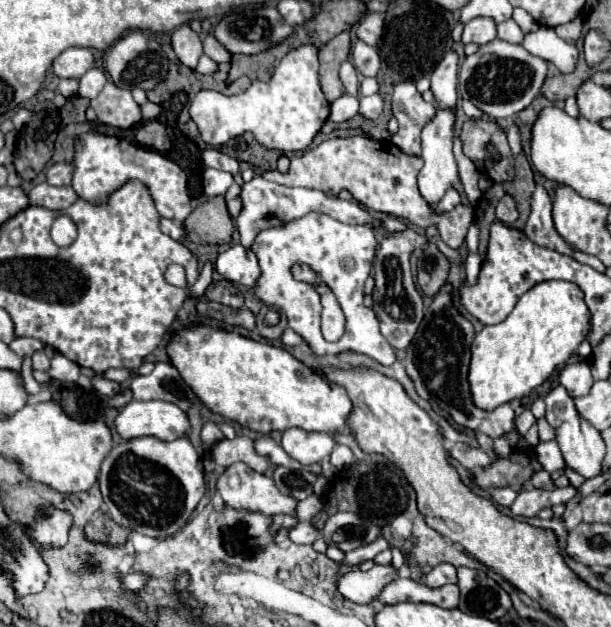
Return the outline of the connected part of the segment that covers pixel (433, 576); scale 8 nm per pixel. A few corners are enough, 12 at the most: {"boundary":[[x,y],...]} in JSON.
{"boundary":[[440,563],[426,575],[428,587],[456,583],[456,567]]}

